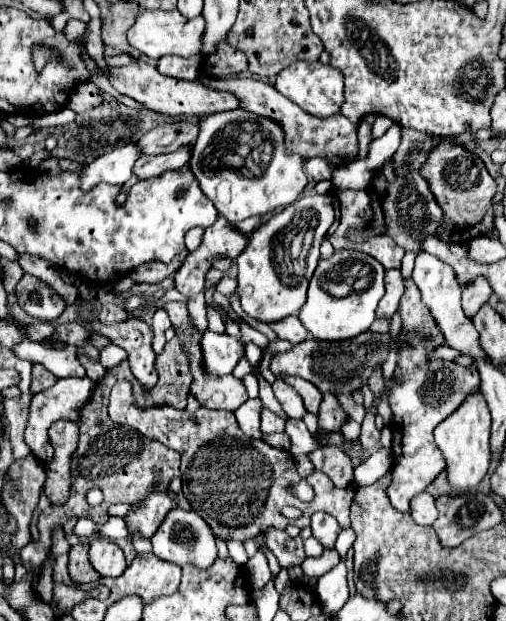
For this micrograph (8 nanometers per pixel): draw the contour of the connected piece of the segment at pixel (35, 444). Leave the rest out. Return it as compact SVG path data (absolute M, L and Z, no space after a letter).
M69 377L69 379L59 379L51 389L41 391L33 397L31 401L31 417L27 423L27 431L25 431L25 443L29 445L29 449L33 451L33 455L47 463L53 457L53 445L49 443L47 431L49 427L57 421L57 419L79 419L79 409L87 403L87 399L91 397L91 389L95 387L95 383L89 377L77 379L77 377Z

